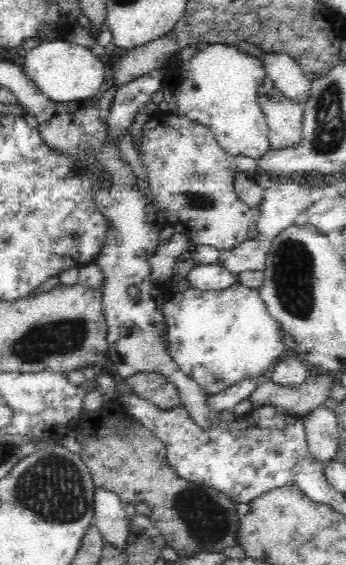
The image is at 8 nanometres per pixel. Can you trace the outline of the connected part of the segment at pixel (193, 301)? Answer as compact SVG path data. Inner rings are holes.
M239 282L219 291L193 287L170 289L163 306L162 318L166 331L158 332L158 335L162 335L162 348L165 353L180 371L189 375L189 378L195 380L210 395L221 393L245 375L262 375L266 378L273 364L283 355L284 349L277 340L277 323L269 316L258 288L249 289Z

